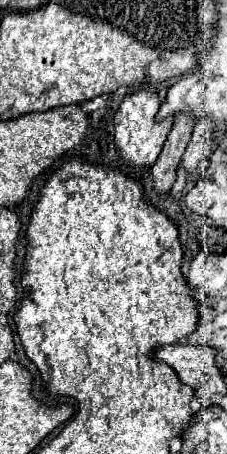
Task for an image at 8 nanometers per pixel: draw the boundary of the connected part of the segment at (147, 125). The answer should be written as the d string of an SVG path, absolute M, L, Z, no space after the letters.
M139 90L139 92L127 96L115 114L115 146L117 146L121 160L131 168L141 168L141 170L151 168L163 150L165 138L173 126L173 118L155 122L159 106L161 106L161 102L159 102L157 92Z

